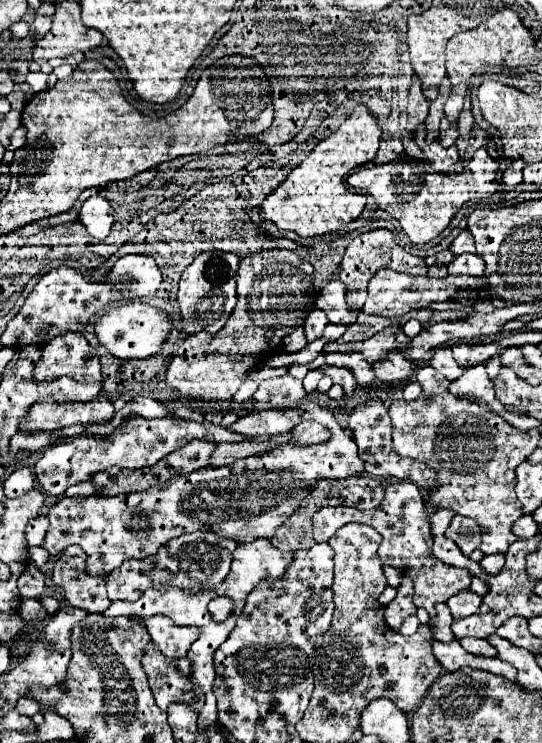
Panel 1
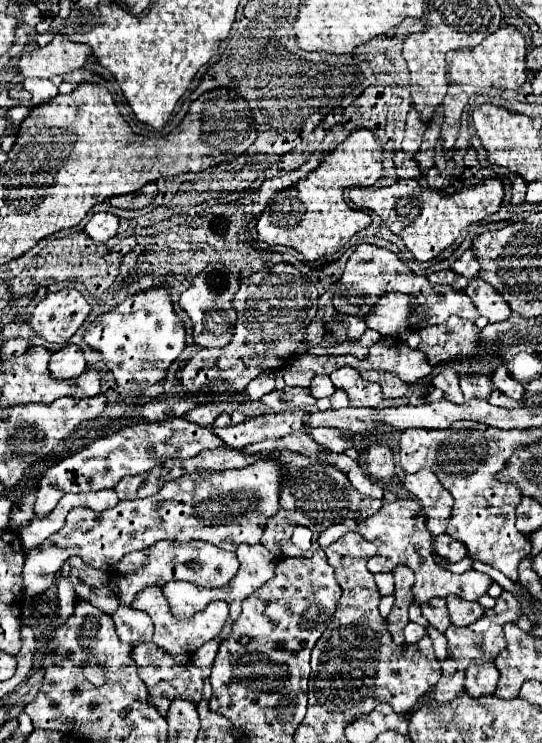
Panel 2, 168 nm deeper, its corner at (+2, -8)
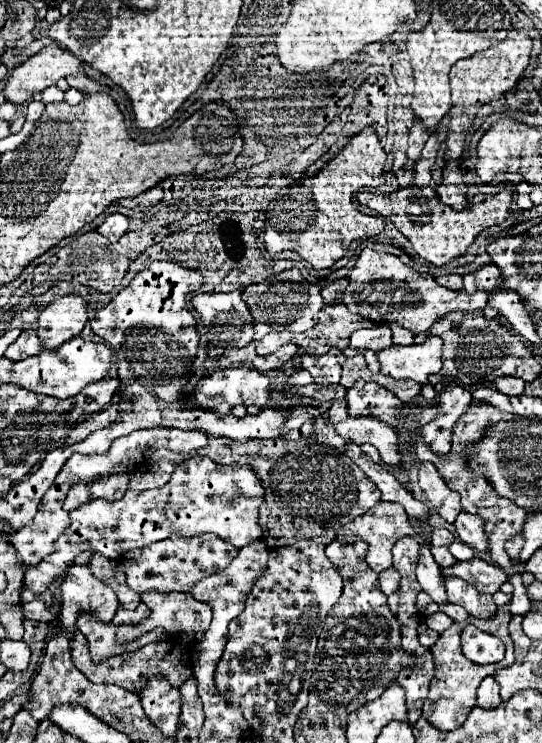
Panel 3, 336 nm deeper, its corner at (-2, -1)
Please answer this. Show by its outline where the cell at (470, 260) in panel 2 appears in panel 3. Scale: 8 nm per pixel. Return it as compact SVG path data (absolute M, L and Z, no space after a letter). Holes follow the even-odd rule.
M485 264L485 266L479 266L475 272L469 272L463 276L465 280L465 288L469 292L475 292L475 290L497 290L501 288L499 286L499 268L495 264Z

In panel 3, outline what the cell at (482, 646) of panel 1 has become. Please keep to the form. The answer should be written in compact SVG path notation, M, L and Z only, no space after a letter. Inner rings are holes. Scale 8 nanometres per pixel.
M493 676L483 678L483 682L481 682L479 690L477 690L477 706L495 708L499 702L501 702L501 696L499 696L497 680Z

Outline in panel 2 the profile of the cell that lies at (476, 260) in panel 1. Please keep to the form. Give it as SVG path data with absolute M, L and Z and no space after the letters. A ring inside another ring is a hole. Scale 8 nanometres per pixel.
M471 279L465 293L473 299L473 305L477 307L479 315L487 317L491 323L499 323L511 317L507 301L503 299L503 295L495 293L495 289L491 289L489 283L481 279Z

